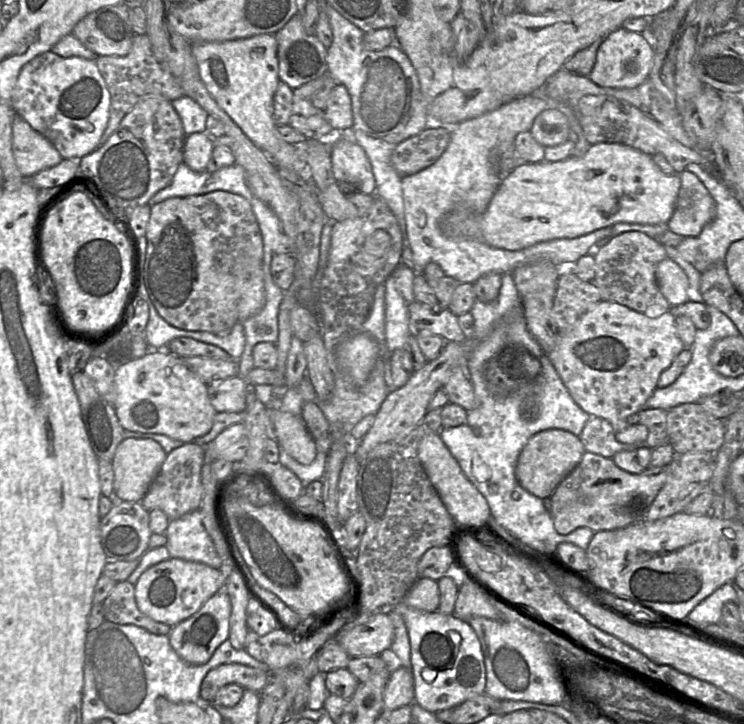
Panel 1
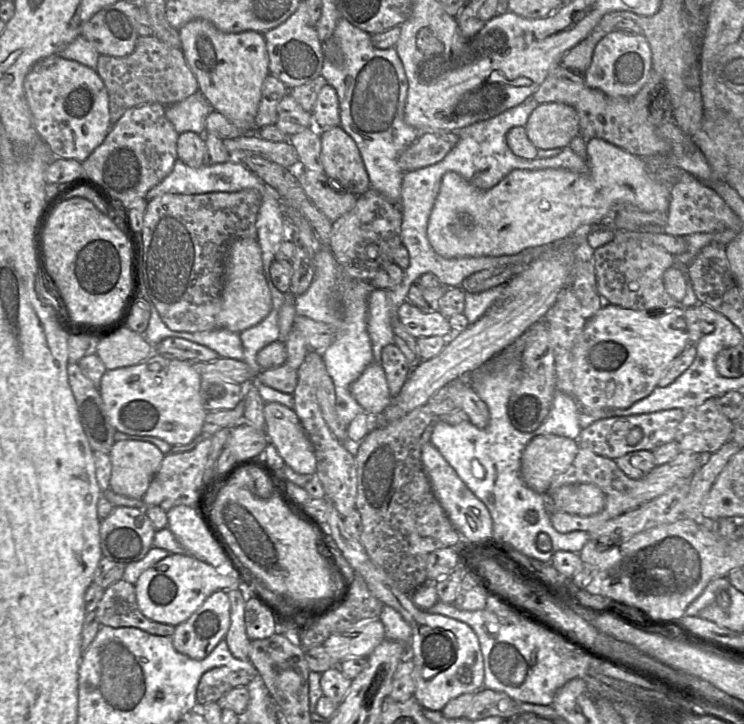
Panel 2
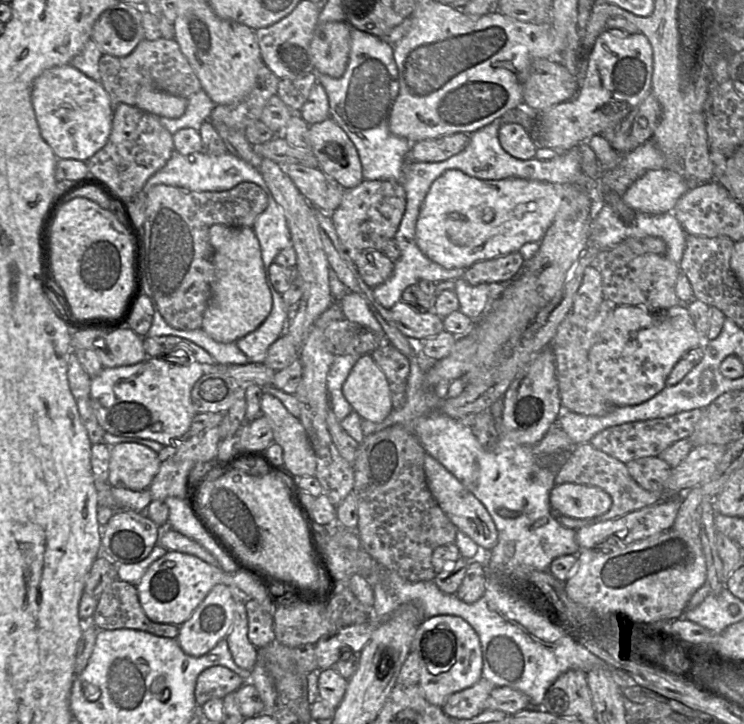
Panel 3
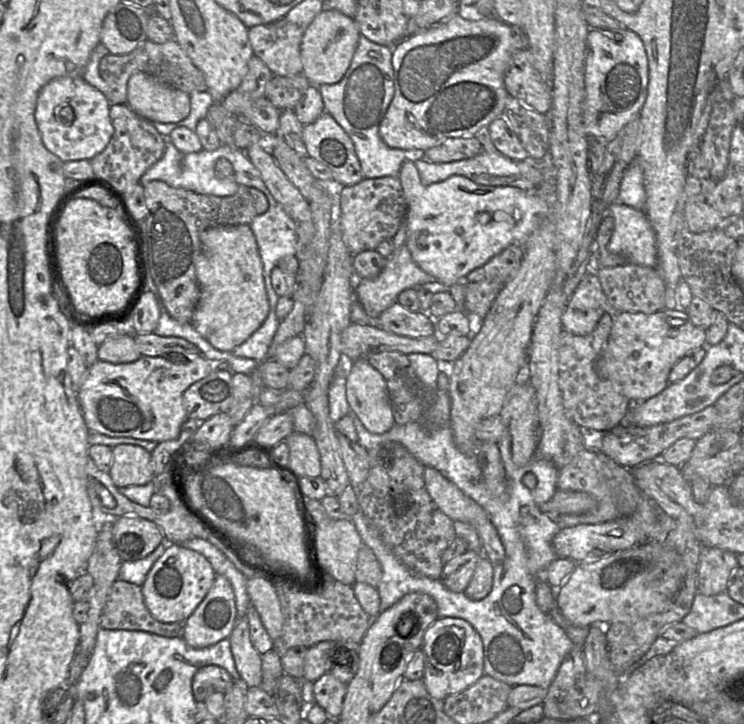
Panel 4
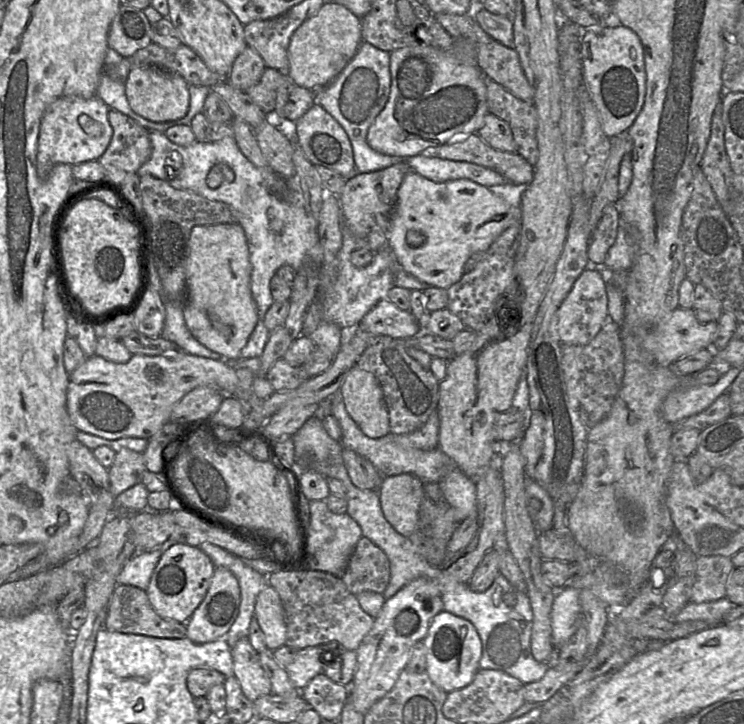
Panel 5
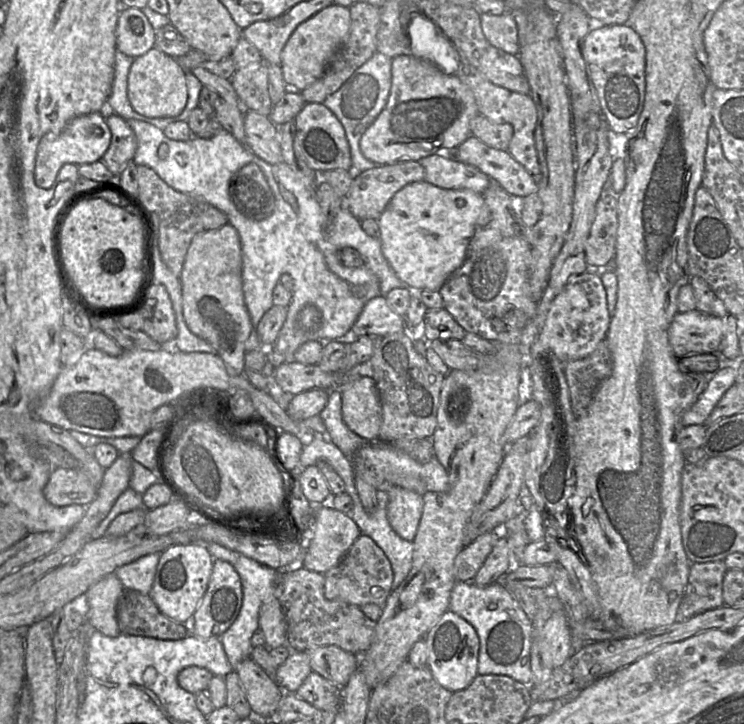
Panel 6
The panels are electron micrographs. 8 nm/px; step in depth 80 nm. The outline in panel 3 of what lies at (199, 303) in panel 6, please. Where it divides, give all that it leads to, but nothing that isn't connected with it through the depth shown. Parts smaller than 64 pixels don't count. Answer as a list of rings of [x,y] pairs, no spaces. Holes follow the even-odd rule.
[[[212,225],[209,239],[214,252],[214,272],[201,329],[217,342],[237,342],[256,330],[272,310],[260,244],[251,227]]]

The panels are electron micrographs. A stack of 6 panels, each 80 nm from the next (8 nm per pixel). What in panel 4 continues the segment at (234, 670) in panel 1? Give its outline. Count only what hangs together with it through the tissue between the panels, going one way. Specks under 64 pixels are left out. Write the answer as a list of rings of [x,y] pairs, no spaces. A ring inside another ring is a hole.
[[[207,665],[194,674],[192,693],[196,701],[204,701],[212,693],[225,694],[233,683],[233,678],[225,669],[216,665]]]

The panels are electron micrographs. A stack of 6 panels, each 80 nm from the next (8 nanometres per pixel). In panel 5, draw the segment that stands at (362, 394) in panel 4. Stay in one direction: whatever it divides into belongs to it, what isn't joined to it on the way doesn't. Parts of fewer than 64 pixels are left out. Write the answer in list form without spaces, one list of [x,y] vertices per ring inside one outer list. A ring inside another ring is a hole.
[[[354,366],[344,379],[340,393],[348,414],[367,437],[377,439],[390,433],[383,391],[372,373]]]

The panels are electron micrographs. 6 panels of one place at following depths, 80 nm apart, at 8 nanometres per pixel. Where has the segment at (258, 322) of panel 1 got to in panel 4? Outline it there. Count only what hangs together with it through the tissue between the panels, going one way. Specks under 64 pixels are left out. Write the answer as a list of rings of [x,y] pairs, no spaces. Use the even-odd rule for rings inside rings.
[[[273,287],[272,292],[274,295],[271,295],[272,304],[269,315],[246,341],[234,349],[233,353],[236,356],[254,359],[258,362],[266,360],[268,349],[281,322],[275,312],[279,296],[275,293]]]

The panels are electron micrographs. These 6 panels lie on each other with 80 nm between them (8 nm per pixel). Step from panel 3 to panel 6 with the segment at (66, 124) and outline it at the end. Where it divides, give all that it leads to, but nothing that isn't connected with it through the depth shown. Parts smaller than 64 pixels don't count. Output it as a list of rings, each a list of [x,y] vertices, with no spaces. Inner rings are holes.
[[[109,110],[93,112],[73,118],[60,133],[47,133],[39,142],[35,164],[35,183],[48,189],[54,184],[59,170],[64,164],[77,166],[99,161],[111,143],[111,131],[106,123]]]

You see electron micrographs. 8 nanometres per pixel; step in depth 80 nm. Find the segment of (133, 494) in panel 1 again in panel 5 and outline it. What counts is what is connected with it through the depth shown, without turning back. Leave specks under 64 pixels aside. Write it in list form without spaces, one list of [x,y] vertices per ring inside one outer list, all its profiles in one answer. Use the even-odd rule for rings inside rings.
[[[123,448],[116,452],[114,461],[108,469],[110,490],[114,497],[140,483],[146,465],[143,453]]]

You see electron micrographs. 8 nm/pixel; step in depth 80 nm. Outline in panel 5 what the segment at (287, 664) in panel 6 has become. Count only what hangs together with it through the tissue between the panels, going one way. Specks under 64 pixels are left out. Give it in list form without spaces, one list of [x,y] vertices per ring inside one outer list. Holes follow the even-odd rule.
[[[310,646],[298,650],[293,662],[285,667],[295,688],[303,689],[312,678],[322,673],[320,655],[321,648],[319,646]]]

